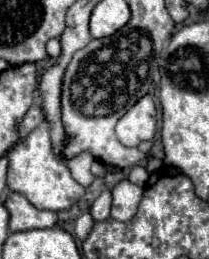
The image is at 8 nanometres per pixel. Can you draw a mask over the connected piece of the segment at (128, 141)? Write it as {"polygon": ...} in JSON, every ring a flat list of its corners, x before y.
{"polygon":[[145,95,119,119,115,133,125,147,137,147,141,141,153,139,155,125,155,103,151,95]]}

